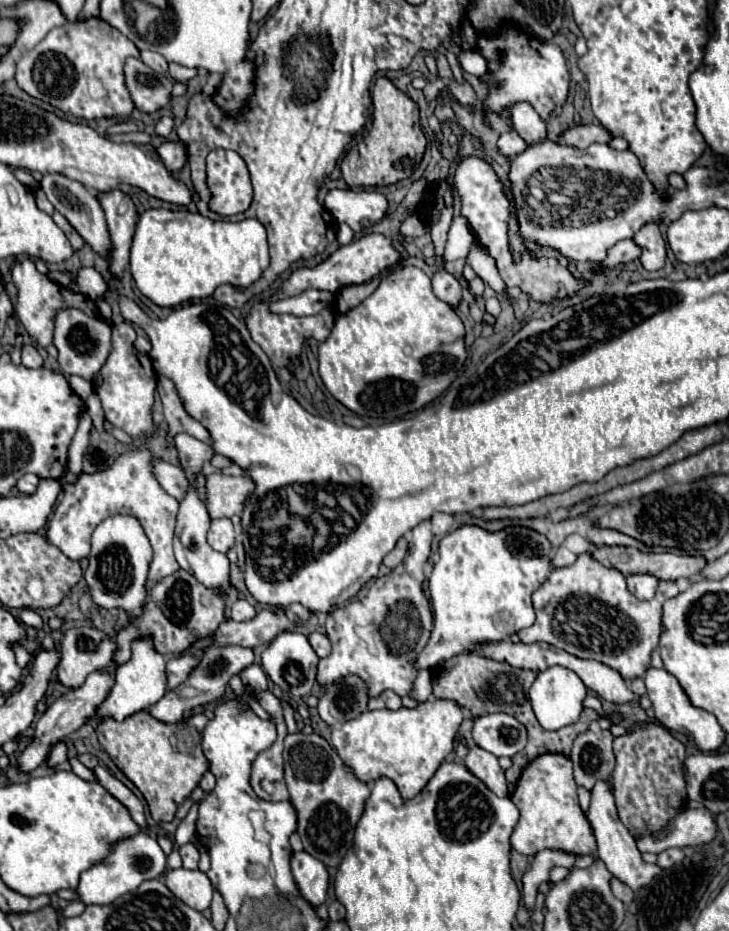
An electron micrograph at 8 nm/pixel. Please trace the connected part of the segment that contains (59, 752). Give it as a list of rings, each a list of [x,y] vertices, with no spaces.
[[[63,742],[55,744],[55,748],[51,750],[51,756],[49,756],[49,764],[51,766],[57,766],[57,764],[63,764],[67,760],[67,748]]]

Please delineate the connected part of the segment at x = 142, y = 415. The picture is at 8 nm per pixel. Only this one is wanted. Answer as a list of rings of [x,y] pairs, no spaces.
[[[123,322],[112,327],[111,352],[101,372],[93,380],[93,388],[101,400],[105,418],[115,428],[125,430],[131,436],[143,436],[143,434],[153,432],[151,406],[153,406],[157,374],[151,366],[151,360],[135,350],[133,346],[135,336],[137,334],[130,323]]]

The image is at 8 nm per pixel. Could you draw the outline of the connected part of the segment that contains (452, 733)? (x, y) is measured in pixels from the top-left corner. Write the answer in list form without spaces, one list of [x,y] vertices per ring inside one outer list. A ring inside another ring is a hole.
[[[433,698],[419,702],[415,708],[401,706],[399,710],[383,708],[363,712],[359,718],[333,728],[331,742],[359,780],[371,782],[379,776],[387,776],[397,784],[403,798],[413,798],[453,750],[461,722],[463,710],[455,700]]]

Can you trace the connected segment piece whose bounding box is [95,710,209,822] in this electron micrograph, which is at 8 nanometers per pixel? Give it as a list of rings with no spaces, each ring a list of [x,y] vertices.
[[[141,710],[123,722],[105,718],[95,728],[103,750],[145,796],[155,822],[171,822],[175,818],[177,806],[193,792],[201,776],[207,772],[209,762],[201,750],[201,730],[207,724],[207,718],[205,714],[197,714],[191,720],[197,720],[197,718],[199,718],[199,726],[195,736],[199,736],[199,740],[193,740],[193,744],[189,740],[189,732],[185,732],[187,736],[185,742],[181,740],[177,742],[177,732],[181,726],[165,724],[153,718],[147,710]]]

